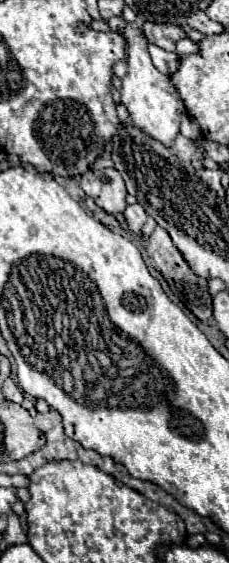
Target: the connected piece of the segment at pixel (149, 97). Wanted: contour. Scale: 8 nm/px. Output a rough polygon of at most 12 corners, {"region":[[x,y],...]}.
{"region":[[108,21],[128,41],[122,103],[164,147],[186,107],[146,49],[140,23]]}

